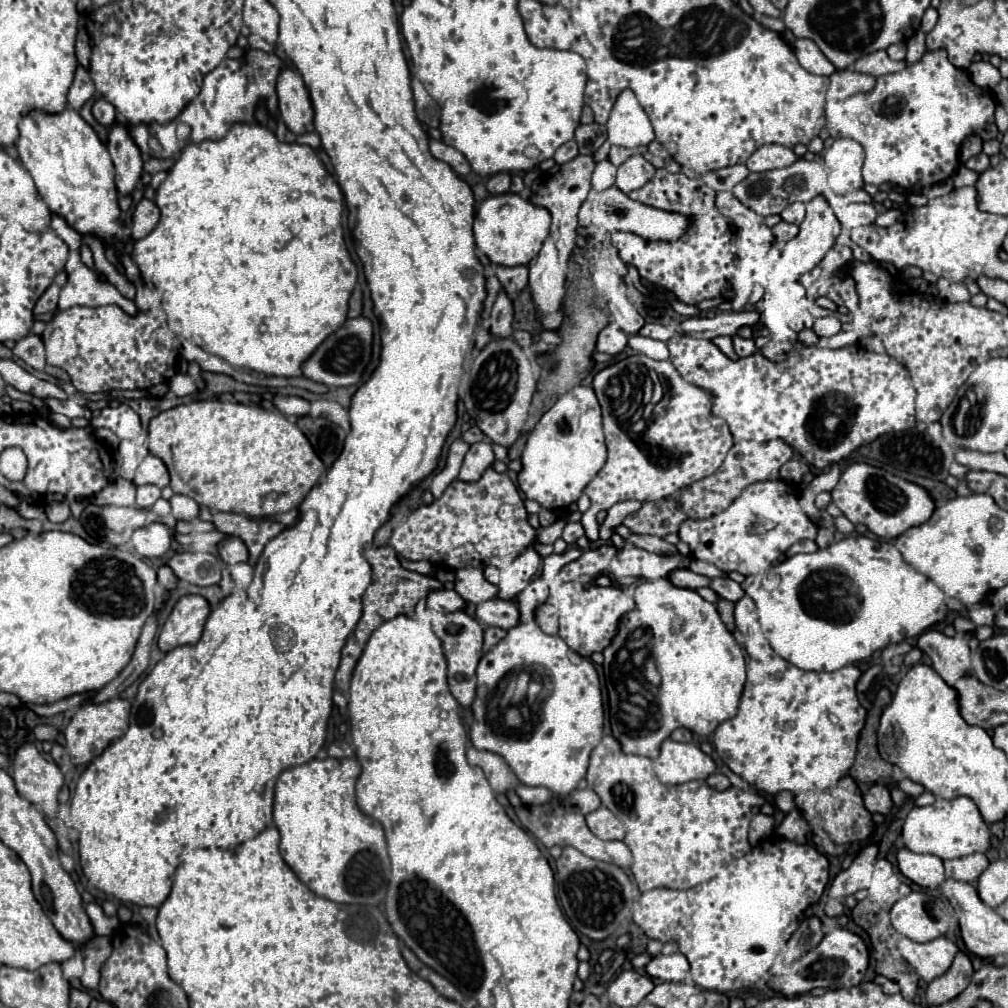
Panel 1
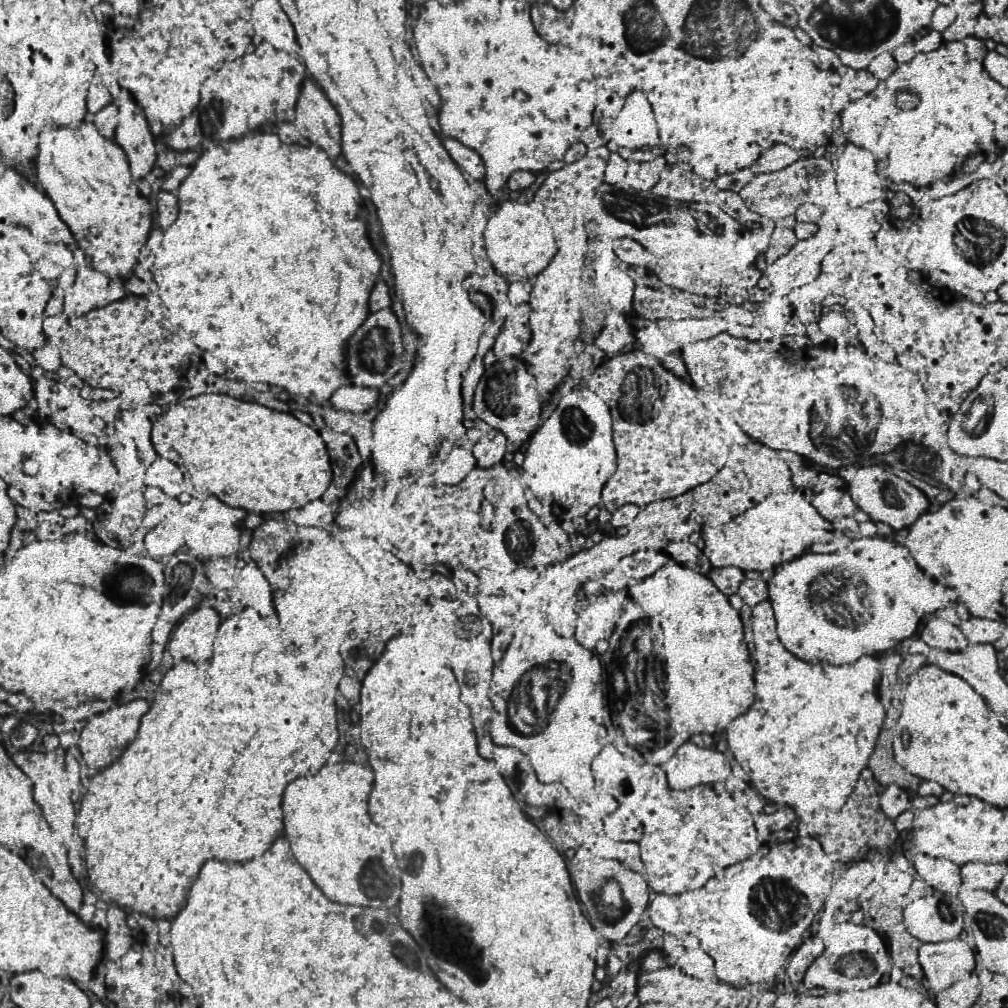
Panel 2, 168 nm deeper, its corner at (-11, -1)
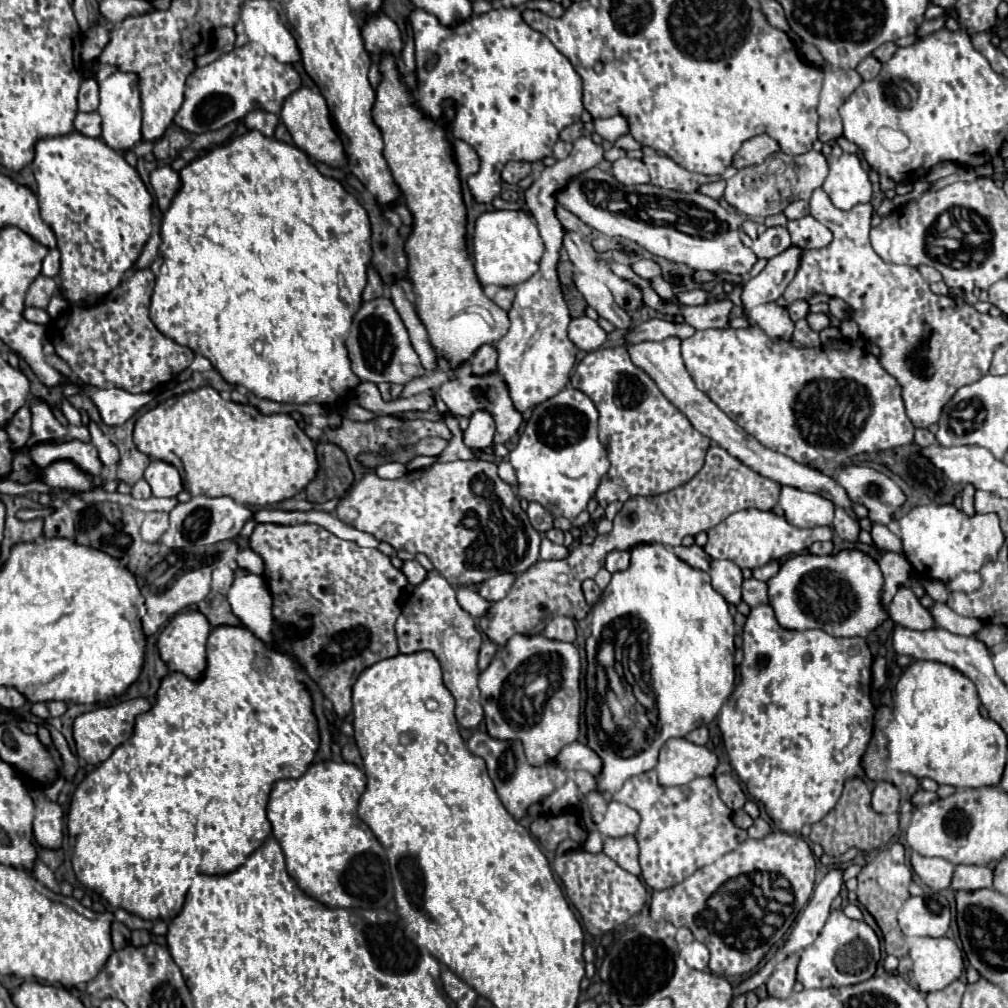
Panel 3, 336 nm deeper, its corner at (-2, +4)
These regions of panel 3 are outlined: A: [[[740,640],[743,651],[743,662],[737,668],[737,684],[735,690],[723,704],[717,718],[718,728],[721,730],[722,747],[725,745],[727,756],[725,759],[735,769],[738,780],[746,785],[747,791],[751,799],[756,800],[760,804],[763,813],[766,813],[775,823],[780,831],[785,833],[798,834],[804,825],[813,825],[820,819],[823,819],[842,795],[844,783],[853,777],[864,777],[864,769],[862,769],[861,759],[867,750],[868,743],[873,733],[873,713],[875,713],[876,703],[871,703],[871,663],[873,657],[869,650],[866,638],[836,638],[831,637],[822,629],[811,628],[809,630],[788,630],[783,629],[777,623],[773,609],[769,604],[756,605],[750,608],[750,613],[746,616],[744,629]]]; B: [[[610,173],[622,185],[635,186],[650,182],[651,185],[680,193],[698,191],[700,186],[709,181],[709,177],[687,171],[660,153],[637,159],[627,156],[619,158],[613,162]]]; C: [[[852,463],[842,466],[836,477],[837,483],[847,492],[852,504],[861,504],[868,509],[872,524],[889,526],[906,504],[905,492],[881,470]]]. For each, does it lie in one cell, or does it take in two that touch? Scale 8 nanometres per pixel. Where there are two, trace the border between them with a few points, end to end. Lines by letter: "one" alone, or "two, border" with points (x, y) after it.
A: one
B: two, border (641, 156), (641, 160), (648, 171), (650, 181)
C: one

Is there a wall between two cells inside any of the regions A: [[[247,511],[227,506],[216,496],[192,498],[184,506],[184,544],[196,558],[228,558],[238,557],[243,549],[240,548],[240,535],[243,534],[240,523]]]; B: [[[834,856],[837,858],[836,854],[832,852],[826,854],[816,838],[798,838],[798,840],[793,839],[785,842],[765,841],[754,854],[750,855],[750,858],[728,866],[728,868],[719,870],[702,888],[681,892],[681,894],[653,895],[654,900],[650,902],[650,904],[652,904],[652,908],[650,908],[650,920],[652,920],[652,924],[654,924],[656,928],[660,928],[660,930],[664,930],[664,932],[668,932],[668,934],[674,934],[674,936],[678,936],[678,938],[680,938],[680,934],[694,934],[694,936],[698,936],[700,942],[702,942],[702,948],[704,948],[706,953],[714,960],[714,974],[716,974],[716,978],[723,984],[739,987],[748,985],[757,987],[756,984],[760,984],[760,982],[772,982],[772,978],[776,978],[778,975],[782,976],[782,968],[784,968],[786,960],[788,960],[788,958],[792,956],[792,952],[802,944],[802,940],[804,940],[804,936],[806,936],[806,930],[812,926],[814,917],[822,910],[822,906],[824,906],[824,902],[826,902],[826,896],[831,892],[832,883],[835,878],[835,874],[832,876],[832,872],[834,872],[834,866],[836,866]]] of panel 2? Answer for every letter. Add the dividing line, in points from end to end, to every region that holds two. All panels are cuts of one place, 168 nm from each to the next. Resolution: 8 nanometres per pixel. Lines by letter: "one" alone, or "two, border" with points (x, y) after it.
A: one
B: one

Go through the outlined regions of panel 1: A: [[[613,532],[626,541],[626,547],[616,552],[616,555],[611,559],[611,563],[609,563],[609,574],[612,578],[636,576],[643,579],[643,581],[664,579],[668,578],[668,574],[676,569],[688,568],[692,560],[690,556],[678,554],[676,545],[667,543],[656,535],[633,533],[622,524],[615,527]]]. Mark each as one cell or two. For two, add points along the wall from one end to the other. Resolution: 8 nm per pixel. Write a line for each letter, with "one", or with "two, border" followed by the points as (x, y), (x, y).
A: two, border (626, 544), (633, 544), (659, 554), (677, 554)

